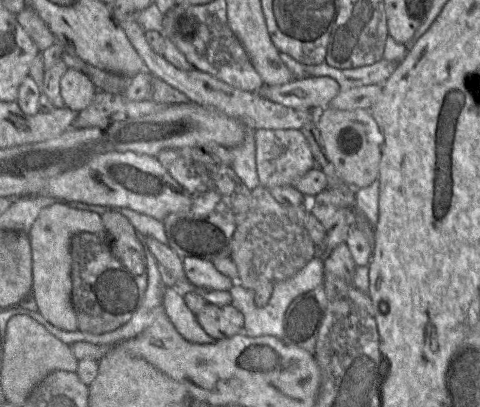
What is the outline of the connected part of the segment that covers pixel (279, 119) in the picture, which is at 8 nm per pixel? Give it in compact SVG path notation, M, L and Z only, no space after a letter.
M130 16L124 20L116 22L125 32L130 43L137 51L145 69L155 77L166 82L171 87L184 93L189 101L203 107L215 109L243 123L251 130L256 129L298 129L300 130L304 124L314 119L313 112L308 109L295 109L284 106L282 104L271 102L262 98L257 93L243 91L232 87L213 76L197 69L180 70L172 66L162 56L156 54L145 38L145 31L138 24L134 16Z

